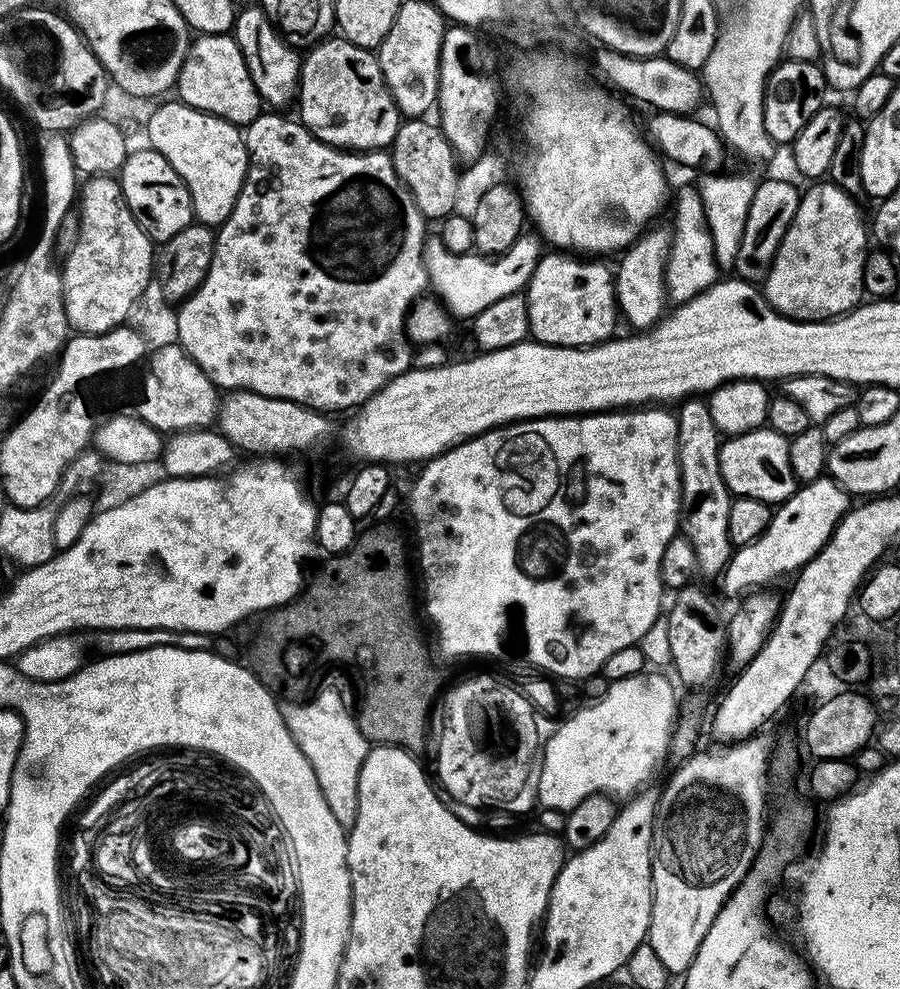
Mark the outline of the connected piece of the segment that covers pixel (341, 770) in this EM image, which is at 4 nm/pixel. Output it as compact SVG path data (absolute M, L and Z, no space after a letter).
M339 687L334 691L324 692L320 700L307 705L304 702L288 702L281 707L283 720L302 754L314 766L314 774L318 778L318 786L322 786L322 798L326 798L326 806L334 811L335 818L345 830L350 830L356 821L357 778L360 776L361 762L368 756L369 743L357 726L353 713L344 705Z

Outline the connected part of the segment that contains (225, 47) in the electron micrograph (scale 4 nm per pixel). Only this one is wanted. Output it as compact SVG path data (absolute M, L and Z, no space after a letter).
M200 34L191 41L188 57L180 71L179 92L179 99L183 103L200 112L208 112L211 116L220 116L237 126L247 126L262 112L262 101L250 78L250 70L246 70L242 50L228 34L223 36Z

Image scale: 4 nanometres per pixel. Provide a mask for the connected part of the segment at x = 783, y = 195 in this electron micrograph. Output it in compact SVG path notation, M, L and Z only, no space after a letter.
M772 178L757 183L754 198L751 200L750 211L747 214L742 246L739 248L734 269L741 279L755 284L767 279L777 248L797 212L797 207L800 205L800 198L799 190L797 191L795 186L786 180Z

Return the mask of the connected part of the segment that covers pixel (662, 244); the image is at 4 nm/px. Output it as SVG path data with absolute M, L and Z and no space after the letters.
M649 227L644 235L619 257L620 269L617 267L614 272L619 311L623 315L624 312L628 315L628 320L634 327L645 328L645 330L659 324L665 315L664 271L665 261L672 248L673 233L667 227L666 229L656 227Z

